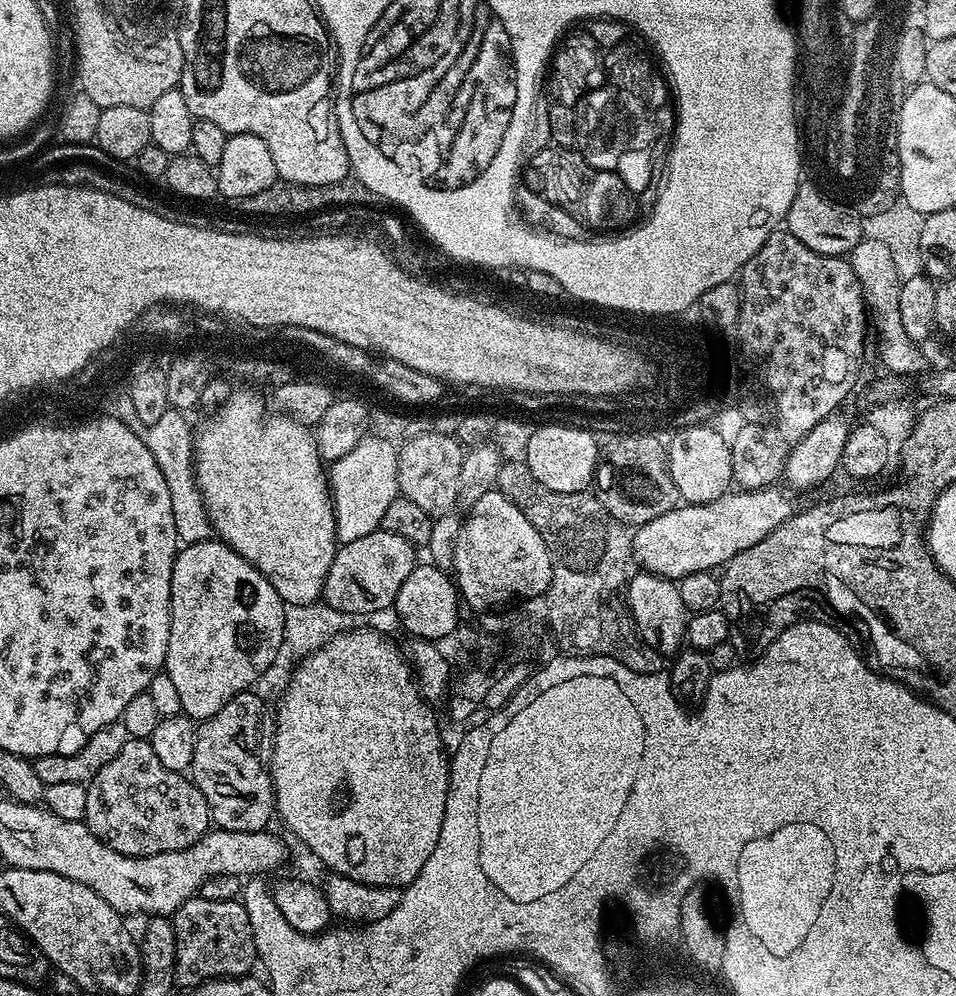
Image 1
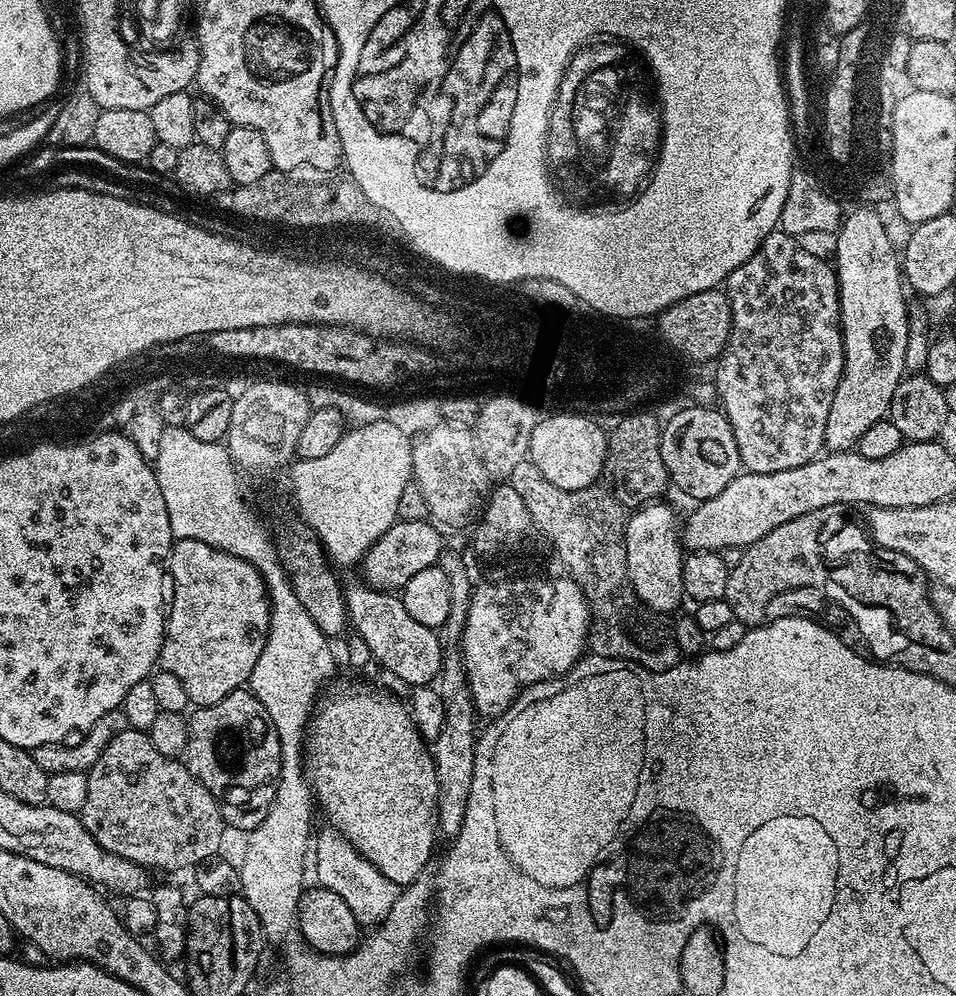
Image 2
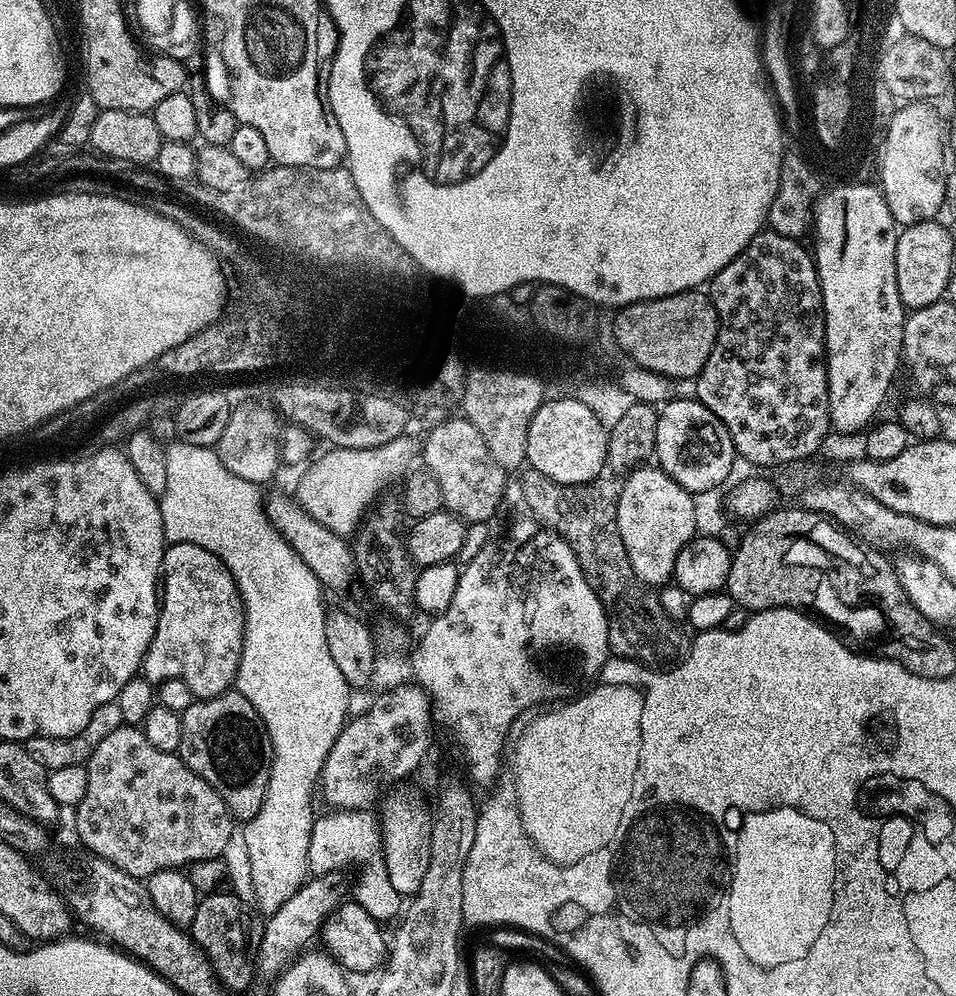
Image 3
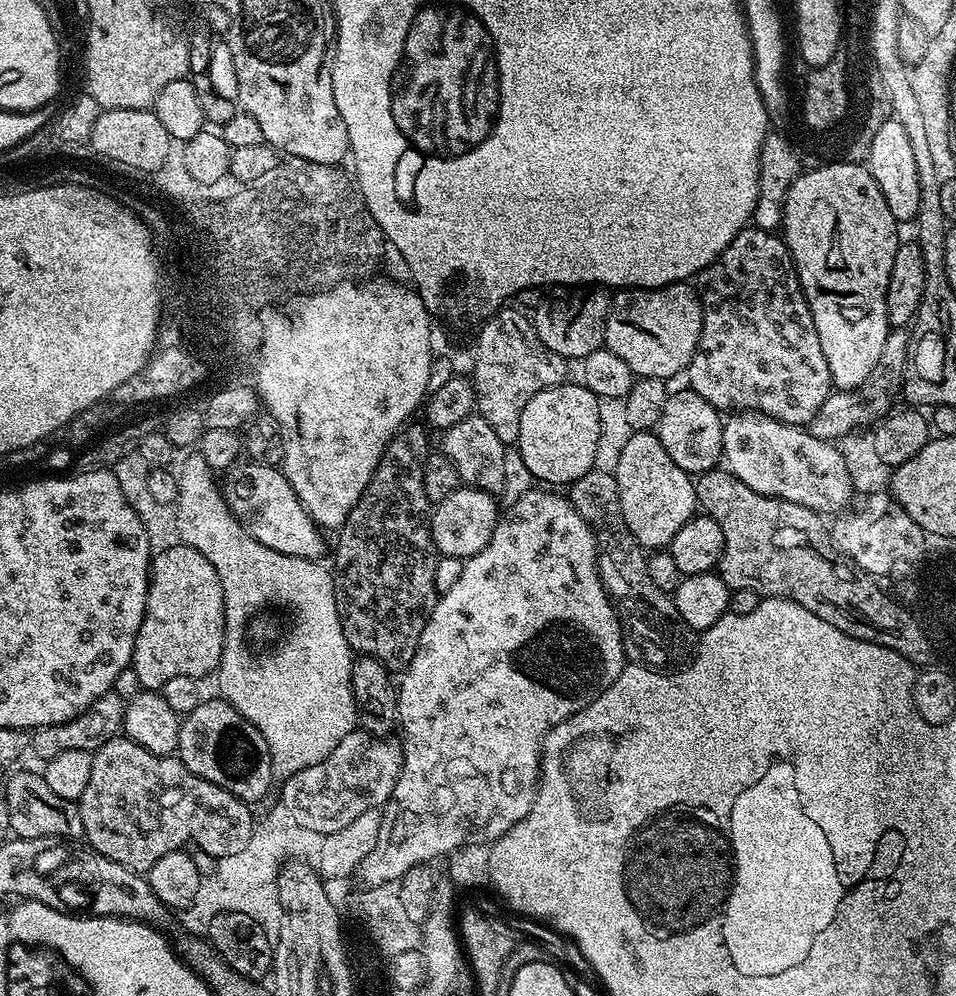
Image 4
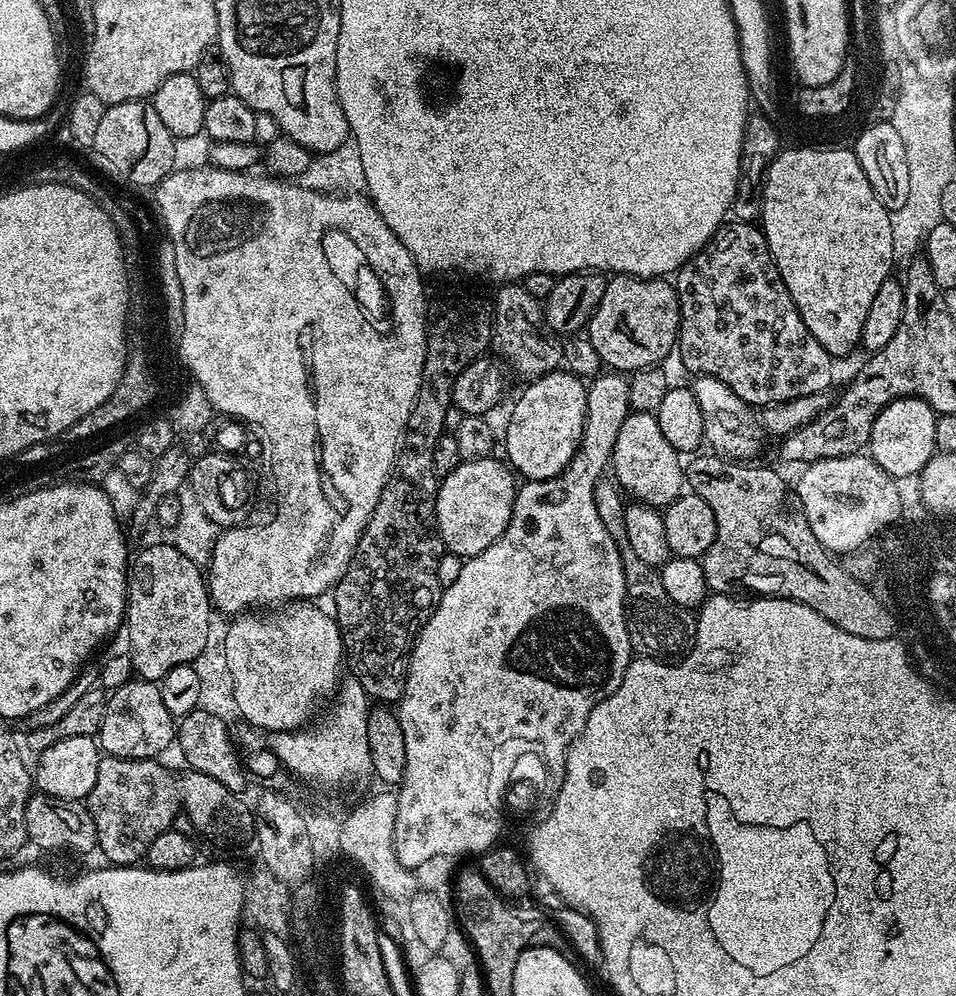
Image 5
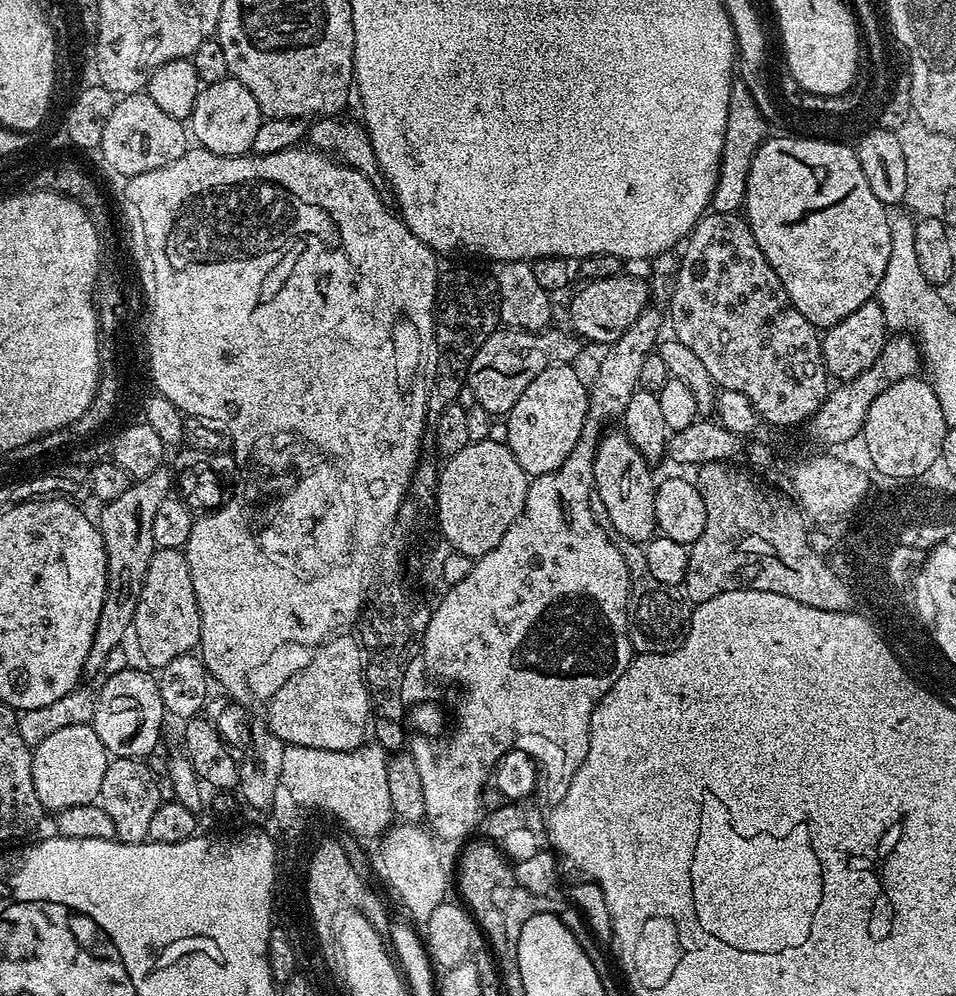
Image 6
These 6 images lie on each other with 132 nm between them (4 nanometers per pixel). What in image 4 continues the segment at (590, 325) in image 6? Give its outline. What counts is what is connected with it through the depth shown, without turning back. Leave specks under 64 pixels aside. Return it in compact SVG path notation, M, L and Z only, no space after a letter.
M688 282L661 288L625 288L612 296L604 343L626 362L636 378L649 376L667 381L668 376L681 375L694 358L703 313L697 289Z

